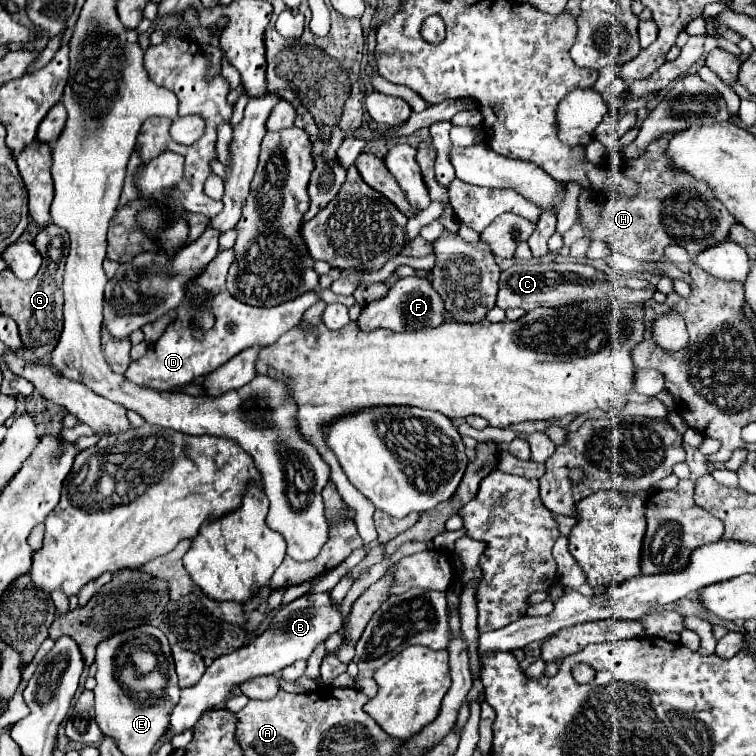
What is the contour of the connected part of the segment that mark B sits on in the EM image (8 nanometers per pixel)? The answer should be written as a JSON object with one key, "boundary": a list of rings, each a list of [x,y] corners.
{"boundary":[[[304,594],[298,600],[282,606],[280,610],[274,610],[270,616],[270,626],[256,636],[256,640],[250,646],[244,646],[232,654],[220,656],[212,662],[210,668],[206,668],[202,680],[196,682],[196,686],[184,688],[180,694],[180,702],[172,710],[170,720],[170,734],[180,734],[184,730],[192,730],[204,710],[210,706],[218,706],[226,702],[230,690],[234,684],[242,684],[256,676],[268,676],[268,674],[280,674],[286,666],[300,658],[308,658],[322,640],[326,640],[330,634],[338,632],[342,628],[342,616],[340,608],[330,606],[330,594]]]}

